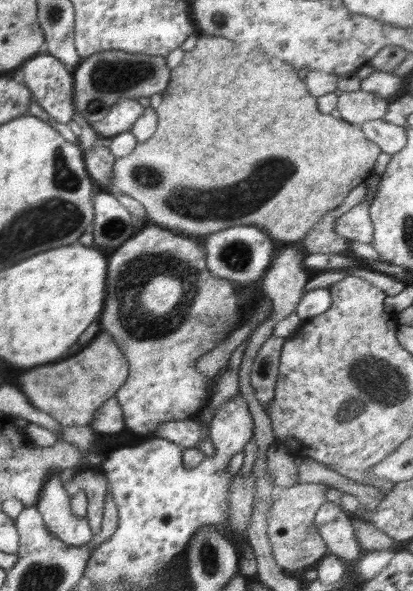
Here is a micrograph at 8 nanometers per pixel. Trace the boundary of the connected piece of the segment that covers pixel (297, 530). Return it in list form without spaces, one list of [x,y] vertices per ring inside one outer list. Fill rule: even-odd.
[[[322,482],[298,483],[284,488],[276,493],[274,502],[267,512],[267,535],[272,554],[288,575],[300,574],[328,552],[326,543],[314,524],[315,514],[325,501],[324,494],[327,489],[328,484]]]

